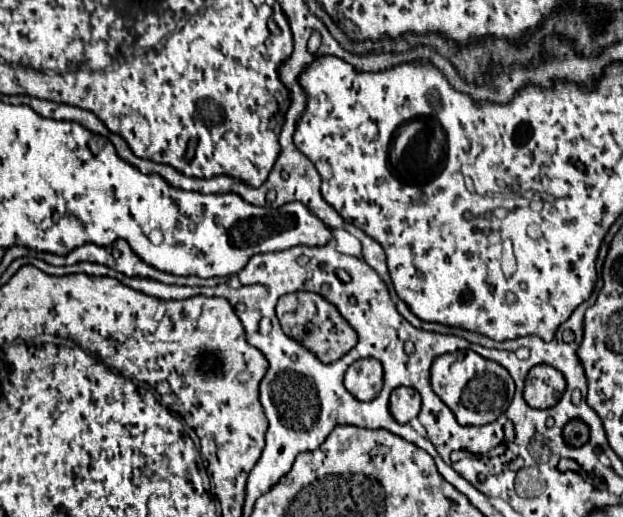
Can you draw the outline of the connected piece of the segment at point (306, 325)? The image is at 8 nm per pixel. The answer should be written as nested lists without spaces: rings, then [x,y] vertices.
[[[314,292],[284,294],[276,304],[276,314],[278,314],[278,320],[282,324],[284,334],[298,340],[300,344],[304,344],[324,364],[336,362],[346,352],[350,352],[358,342],[354,328],[340,316],[338,308],[334,304],[330,304],[328,300],[324,300],[320,294],[314,294]]]

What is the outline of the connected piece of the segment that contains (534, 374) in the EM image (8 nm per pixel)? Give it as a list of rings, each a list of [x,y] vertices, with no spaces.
[[[548,364],[534,366],[526,376],[524,400],[532,408],[550,408],[554,406],[566,390],[566,380],[562,372]]]

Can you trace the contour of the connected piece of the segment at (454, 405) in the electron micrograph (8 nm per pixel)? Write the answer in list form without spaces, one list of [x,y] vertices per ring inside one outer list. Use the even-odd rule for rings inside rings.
[[[458,350],[438,356],[430,368],[430,384],[462,426],[482,426],[494,422],[508,410],[514,396],[514,380],[508,370],[498,362],[482,358],[474,350]]]

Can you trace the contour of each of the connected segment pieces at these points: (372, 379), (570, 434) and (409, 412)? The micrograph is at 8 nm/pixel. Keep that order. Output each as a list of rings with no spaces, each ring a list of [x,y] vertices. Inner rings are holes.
[[[374,358],[356,360],[346,370],[344,386],[354,398],[362,402],[374,400],[382,390],[382,364]]]
[[[570,420],[566,426],[564,426],[564,440],[570,444],[570,446],[582,446],[586,444],[590,438],[590,428],[586,422],[582,420]]]
[[[400,386],[390,396],[390,414],[396,422],[408,424],[420,412],[420,394],[414,388]]]

